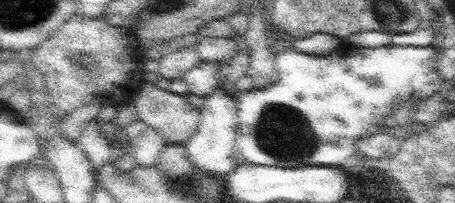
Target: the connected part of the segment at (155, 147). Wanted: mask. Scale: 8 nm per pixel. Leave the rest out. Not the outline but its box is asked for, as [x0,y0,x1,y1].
[120,118,167,168]

